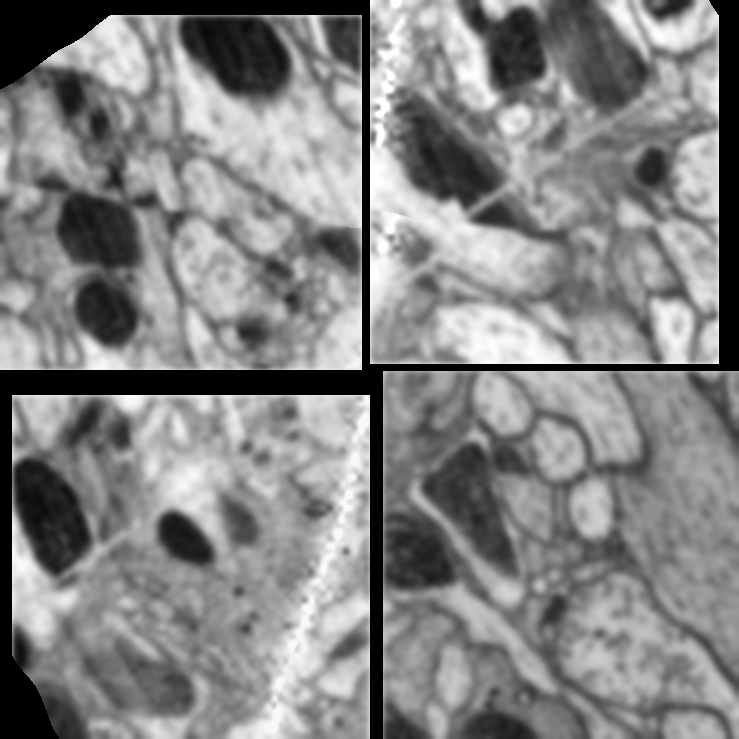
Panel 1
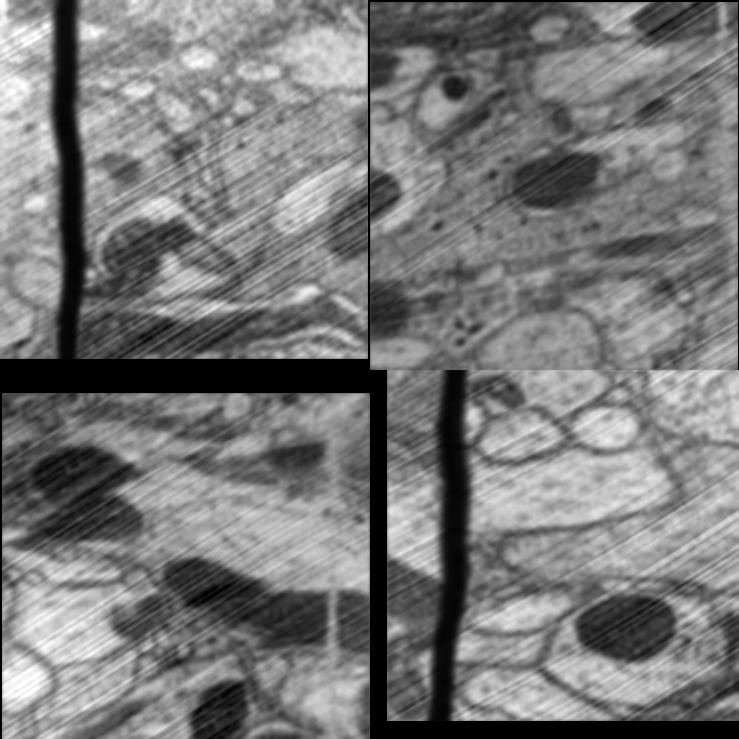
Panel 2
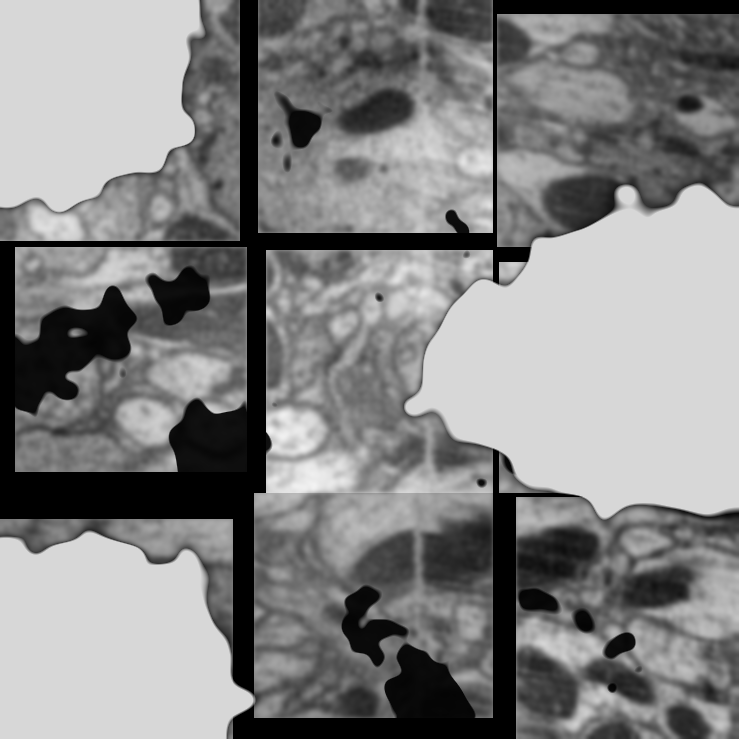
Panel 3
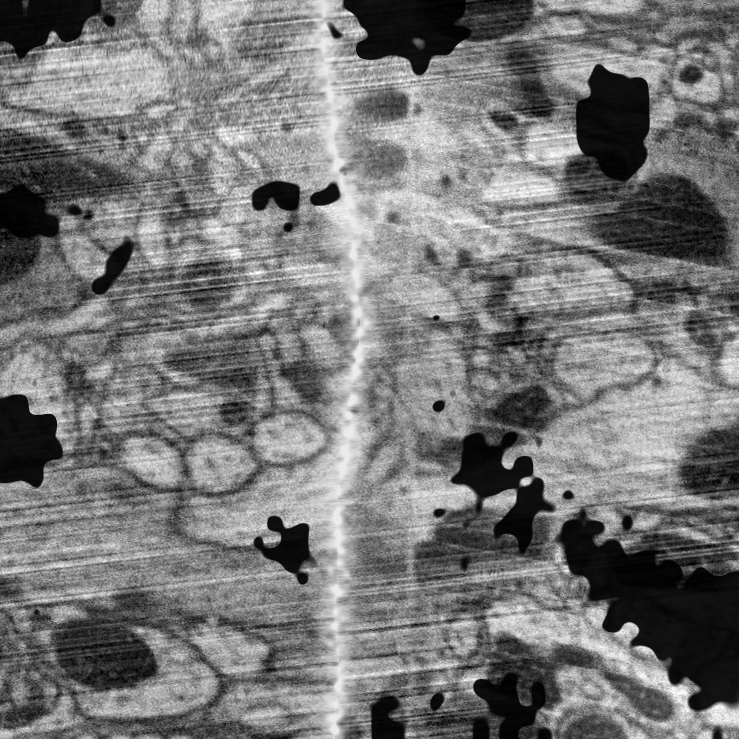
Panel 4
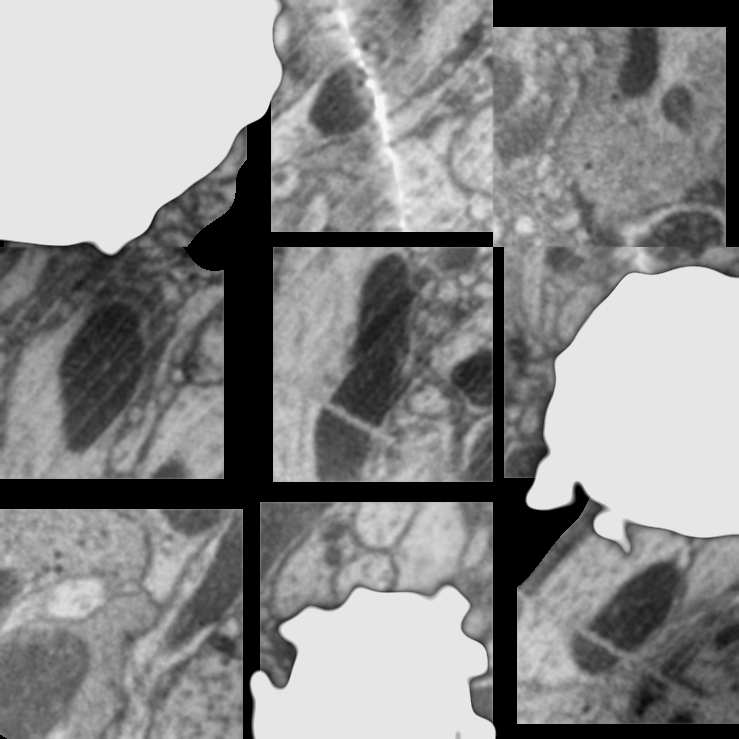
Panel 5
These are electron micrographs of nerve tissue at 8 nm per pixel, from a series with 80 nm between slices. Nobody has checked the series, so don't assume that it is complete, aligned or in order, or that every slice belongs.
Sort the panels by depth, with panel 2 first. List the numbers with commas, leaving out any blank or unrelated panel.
2, 5, 3, 1, 4

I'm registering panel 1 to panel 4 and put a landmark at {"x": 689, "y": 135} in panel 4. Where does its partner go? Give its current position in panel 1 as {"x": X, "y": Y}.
{"x": 17, "y": 251}

